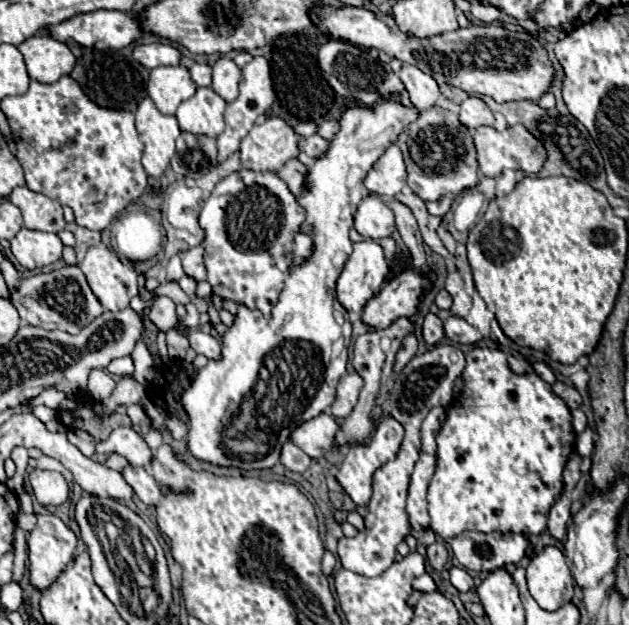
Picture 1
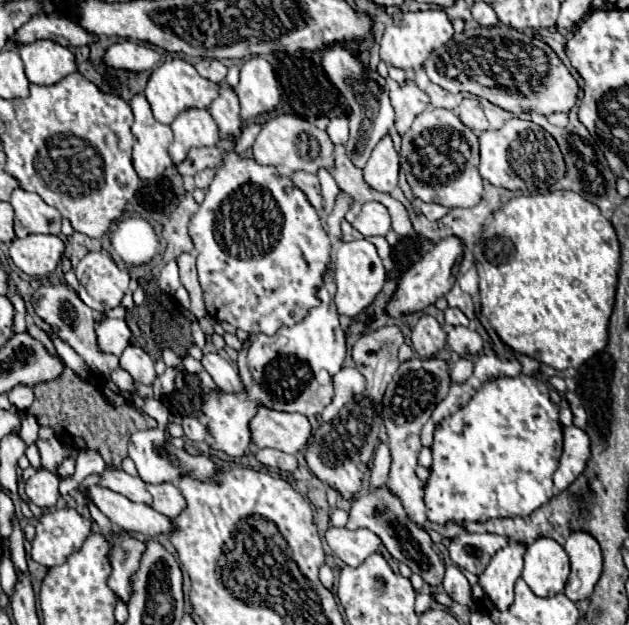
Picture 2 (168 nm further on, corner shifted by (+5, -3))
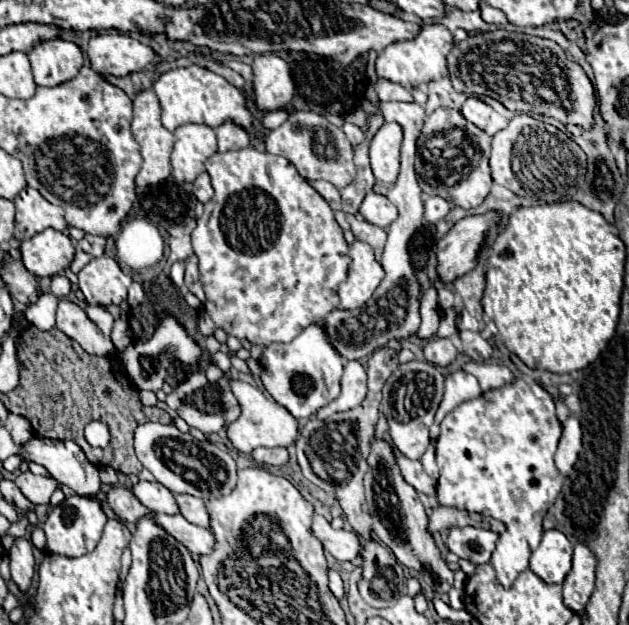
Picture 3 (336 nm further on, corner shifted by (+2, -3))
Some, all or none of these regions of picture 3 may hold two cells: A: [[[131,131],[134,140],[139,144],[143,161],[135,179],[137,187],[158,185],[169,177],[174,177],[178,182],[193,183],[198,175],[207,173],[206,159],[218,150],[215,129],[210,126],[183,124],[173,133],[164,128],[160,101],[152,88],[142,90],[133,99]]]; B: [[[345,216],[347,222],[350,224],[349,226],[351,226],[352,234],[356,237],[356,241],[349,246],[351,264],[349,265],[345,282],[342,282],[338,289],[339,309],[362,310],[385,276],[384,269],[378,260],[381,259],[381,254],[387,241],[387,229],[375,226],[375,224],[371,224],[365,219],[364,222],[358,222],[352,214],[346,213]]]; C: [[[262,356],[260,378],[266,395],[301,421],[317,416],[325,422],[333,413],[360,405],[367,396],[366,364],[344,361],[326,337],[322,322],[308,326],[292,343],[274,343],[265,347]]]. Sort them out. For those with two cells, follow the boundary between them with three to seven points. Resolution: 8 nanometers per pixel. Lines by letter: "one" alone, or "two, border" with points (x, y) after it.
A: two, border (173, 133), (175, 139), (170, 153), (171, 176)
B: two, border (356, 240), (359, 239), (366, 243), (373, 251), (374, 257), (377, 260)
C: two, border (344, 361), (342, 363), (339, 393), (332, 401), (324, 405), (316, 415)

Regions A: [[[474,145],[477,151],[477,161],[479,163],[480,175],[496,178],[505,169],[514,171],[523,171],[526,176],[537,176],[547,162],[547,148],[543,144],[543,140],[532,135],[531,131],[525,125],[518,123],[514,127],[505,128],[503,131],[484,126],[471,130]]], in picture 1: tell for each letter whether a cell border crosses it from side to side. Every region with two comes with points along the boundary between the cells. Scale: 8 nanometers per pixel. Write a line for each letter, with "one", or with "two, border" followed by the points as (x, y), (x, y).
A: one

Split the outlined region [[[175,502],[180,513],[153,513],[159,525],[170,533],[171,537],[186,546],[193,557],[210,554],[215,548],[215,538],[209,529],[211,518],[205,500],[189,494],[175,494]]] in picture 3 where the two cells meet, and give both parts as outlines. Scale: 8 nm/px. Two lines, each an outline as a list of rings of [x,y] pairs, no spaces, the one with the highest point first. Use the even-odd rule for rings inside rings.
[[[175,494],[175,502],[179,506],[180,513],[188,522],[209,529],[211,518],[205,500],[189,496],[189,494]]]
[[[153,513],[153,516],[163,530],[186,546],[193,557],[207,555],[214,550],[215,538],[210,529],[188,522],[181,513],[175,515]]]

